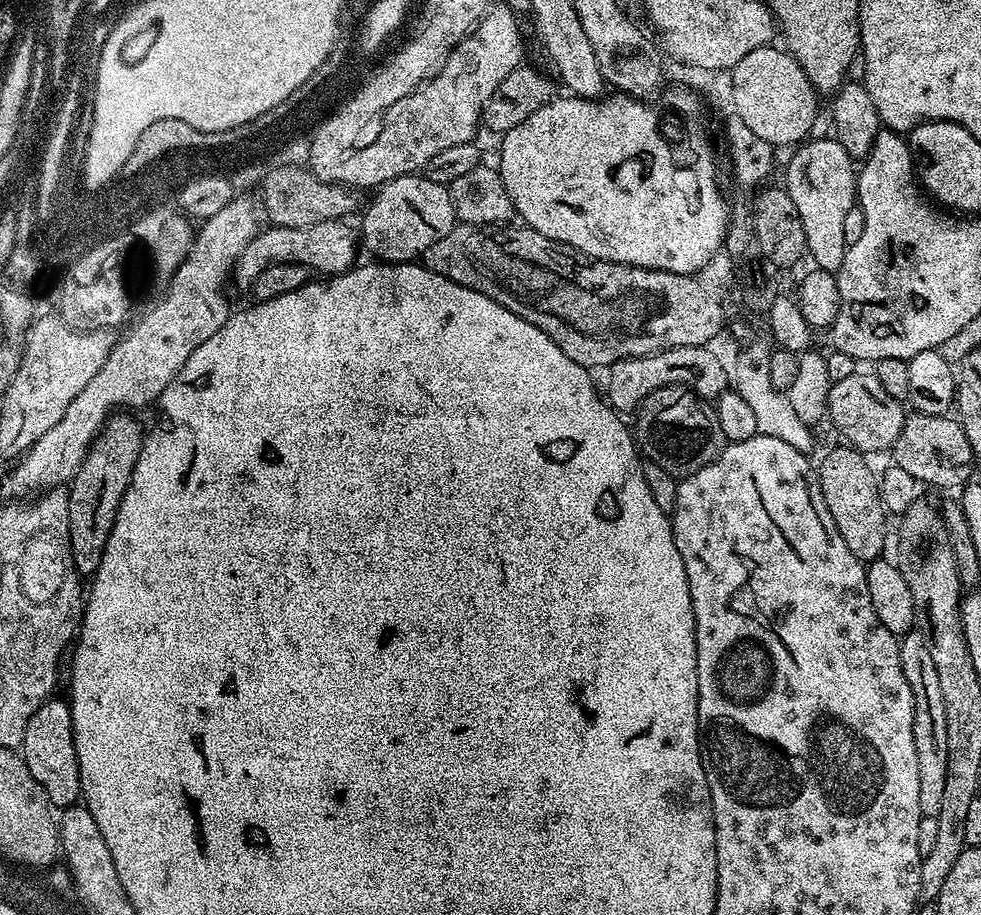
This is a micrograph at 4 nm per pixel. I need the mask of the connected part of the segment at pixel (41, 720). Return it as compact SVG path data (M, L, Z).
M45 699L42 706L28 719L22 745L22 755L38 786L46 790L46 798L58 810L73 807L81 799L78 754L74 750L72 706L67 699Z

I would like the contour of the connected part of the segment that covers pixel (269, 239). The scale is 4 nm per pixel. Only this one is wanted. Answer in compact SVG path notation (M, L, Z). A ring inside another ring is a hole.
M323 220L305 228L268 226L256 233L256 237L236 260L234 284L236 280L238 287L251 289L258 274L275 264L301 264L313 273L324 272L320 274L328 278L339 276L341 272L349 271L357 263L356 244L358 248L357 233L353 225L351 228L344 220Z

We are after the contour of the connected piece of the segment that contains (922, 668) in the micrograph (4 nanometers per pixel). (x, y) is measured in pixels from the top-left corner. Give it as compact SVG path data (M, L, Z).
M919 630L907 632L905 636L899 637L898 643L902 674L906 674L906 682L910 682L910 694L914 694L914 750L918 750L918 802L923 815L936 816L938 810L942 810L942 793L946 786L946 709L942 706L942 689L938 682L938 674L934 671L934 661L924 633Z

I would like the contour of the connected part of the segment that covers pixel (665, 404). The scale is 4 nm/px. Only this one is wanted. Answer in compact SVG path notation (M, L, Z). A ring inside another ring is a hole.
M664 384L641 402L634 413L636 447L644 460L654 462L666 474L683 478L710 466L726 446L715 407L682 384Z

